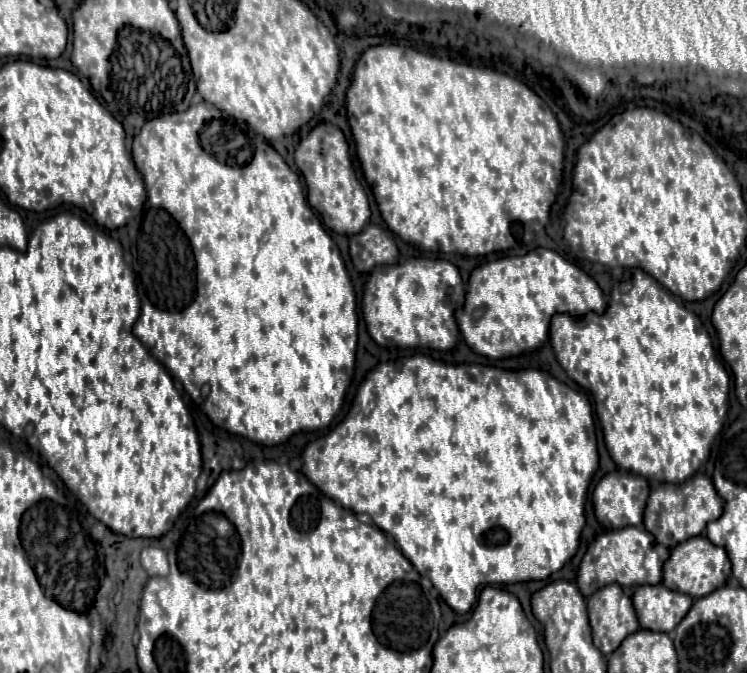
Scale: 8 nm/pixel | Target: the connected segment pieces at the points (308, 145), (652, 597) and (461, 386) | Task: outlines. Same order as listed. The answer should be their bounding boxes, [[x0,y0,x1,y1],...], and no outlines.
[[294,123,368,235],[632,583,692,633],[302,353,598,613]]

